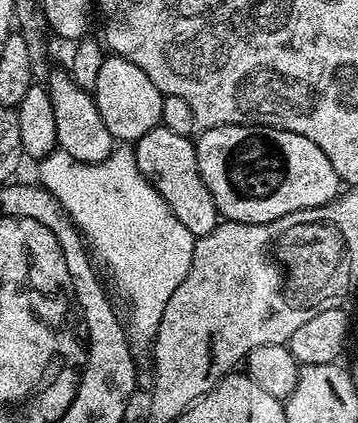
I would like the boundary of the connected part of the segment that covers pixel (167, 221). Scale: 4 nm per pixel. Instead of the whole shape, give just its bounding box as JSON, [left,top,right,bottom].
[37,145,195,360]

